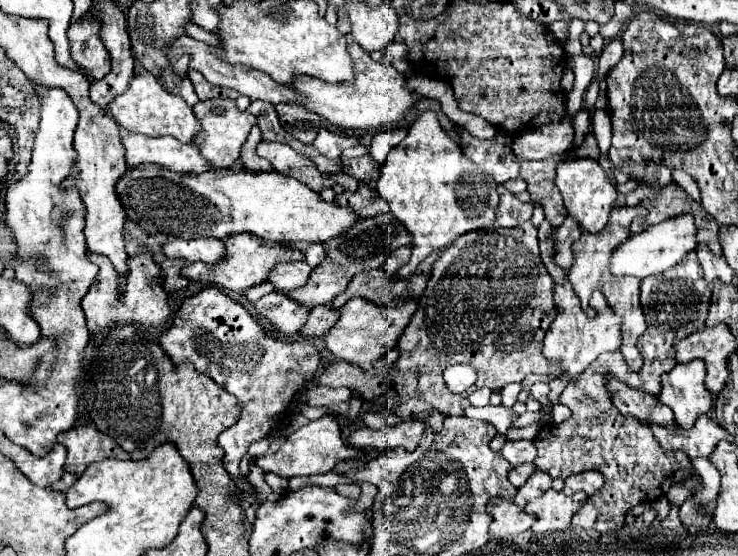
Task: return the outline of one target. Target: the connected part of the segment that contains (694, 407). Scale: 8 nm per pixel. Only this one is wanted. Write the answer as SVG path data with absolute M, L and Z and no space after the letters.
M697 359L687 365L675 365L661 377L661 395L657 399L673 409L677 425L685 431L693 429L697 417L705 415L713 405L703 381L705 365Z

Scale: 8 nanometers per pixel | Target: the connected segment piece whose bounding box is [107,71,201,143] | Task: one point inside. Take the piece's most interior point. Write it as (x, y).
(148, 108)

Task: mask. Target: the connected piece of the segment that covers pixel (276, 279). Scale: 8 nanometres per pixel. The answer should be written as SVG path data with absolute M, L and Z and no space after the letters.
M295 261L295 263L281 263L271 271L269 281L279 287L279 289L293 289L293 287L301 287L309 281L311 275L311 267L307 265L307 261Z

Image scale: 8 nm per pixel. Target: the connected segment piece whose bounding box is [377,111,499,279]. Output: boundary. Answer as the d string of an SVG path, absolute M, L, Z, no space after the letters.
M433 111L421 113L409 127L407 137L389 151L389 159L381 167L377 181L377 193L389 203L391 213L413 237L411 259L397 271L397 279L413 275L425 257L445 249L457 237L473 229L491 227L499 207L497 181L465 157L463 149L445 133Z

